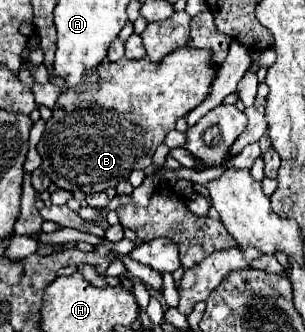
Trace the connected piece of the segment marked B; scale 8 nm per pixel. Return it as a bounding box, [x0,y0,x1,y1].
[37,48,215,194]

